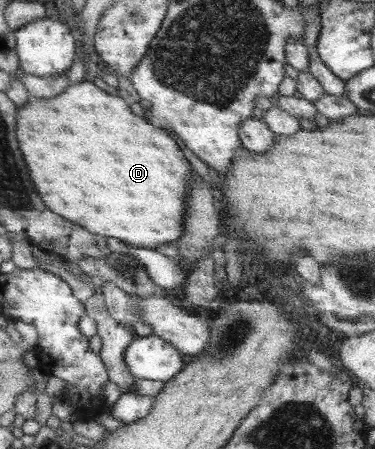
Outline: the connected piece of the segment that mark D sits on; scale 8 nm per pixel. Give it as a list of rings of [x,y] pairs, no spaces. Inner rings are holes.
[[[83,80],[53,98],[31,97],[17,109],[17,123],[18,141],[22,141],[22,153],[26,153],[30,177],[34,177],[42,201],[46,201],[54,213],[70,217],[69,220],[78,225],[86,225],[86,229],[98,236],[114,237],[129,246],[152,251],[162,243],[182,239],[182,233],[186,233],[182,225],[186,183],[194,171],[168,132],[154,127],[144,117],[136,117],[118,94],[107,93],[93,82]]]

